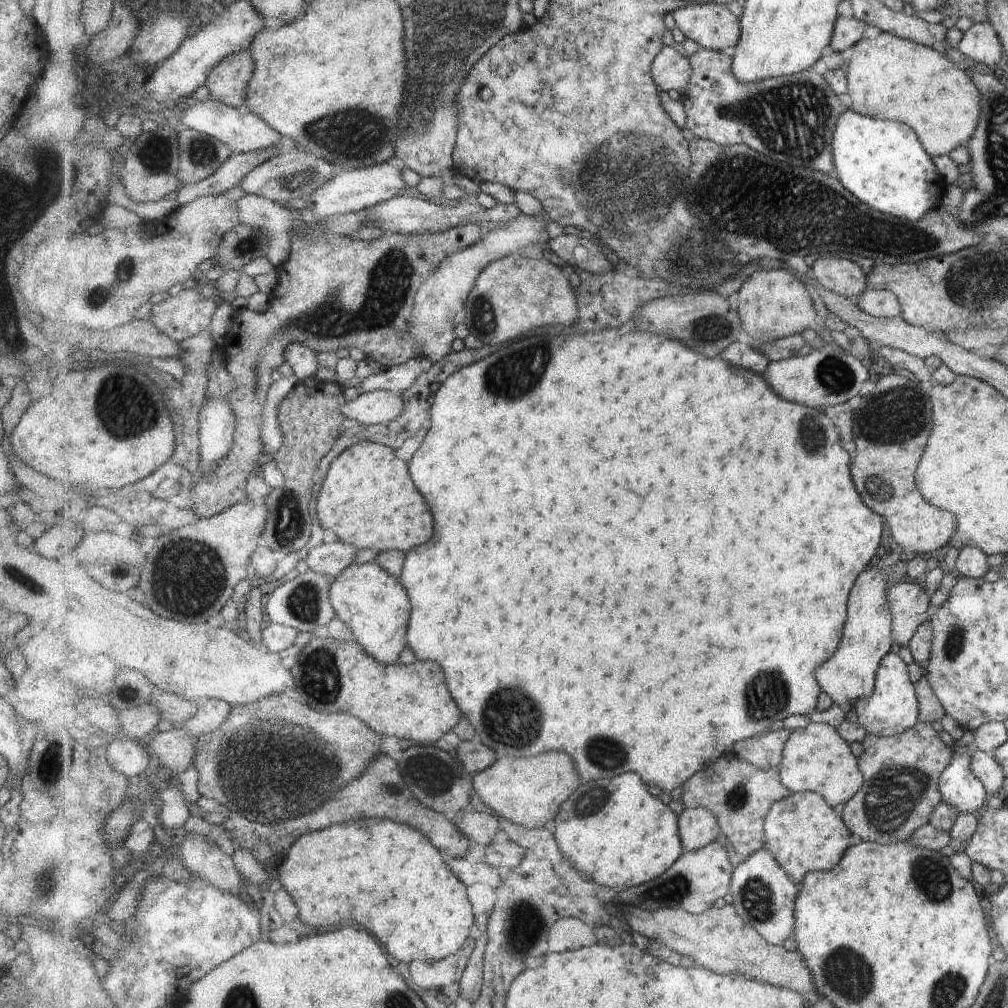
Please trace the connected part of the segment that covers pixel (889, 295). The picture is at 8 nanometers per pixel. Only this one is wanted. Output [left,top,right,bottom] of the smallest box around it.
[850,289,900,319]

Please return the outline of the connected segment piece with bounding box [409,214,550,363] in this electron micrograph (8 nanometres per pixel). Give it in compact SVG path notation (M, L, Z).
M522 214L519 219L491 225L484 238L469 249L450 255L439 265L438 270L429 277L418 290L415 297L414 328L410 332L416 345L420 346L420 356L436 363L452 353L451 346L455 342L455 320L463 319L466 303L469 302L470 292L476 285L477 277L492 263L503 257L518 253L527 246L547 246L547 224L550 219L529 217Z

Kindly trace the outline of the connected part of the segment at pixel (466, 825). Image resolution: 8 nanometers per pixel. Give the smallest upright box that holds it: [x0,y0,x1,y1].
[451,808,502,848]

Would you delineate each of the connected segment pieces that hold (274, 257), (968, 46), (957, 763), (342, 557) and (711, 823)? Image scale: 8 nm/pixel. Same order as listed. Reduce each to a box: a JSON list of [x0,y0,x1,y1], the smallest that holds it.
[[238,193,303,269],[957,23,1002,69],[937,741,988,815],[308,539,360,579],[678,808,721,851]]

